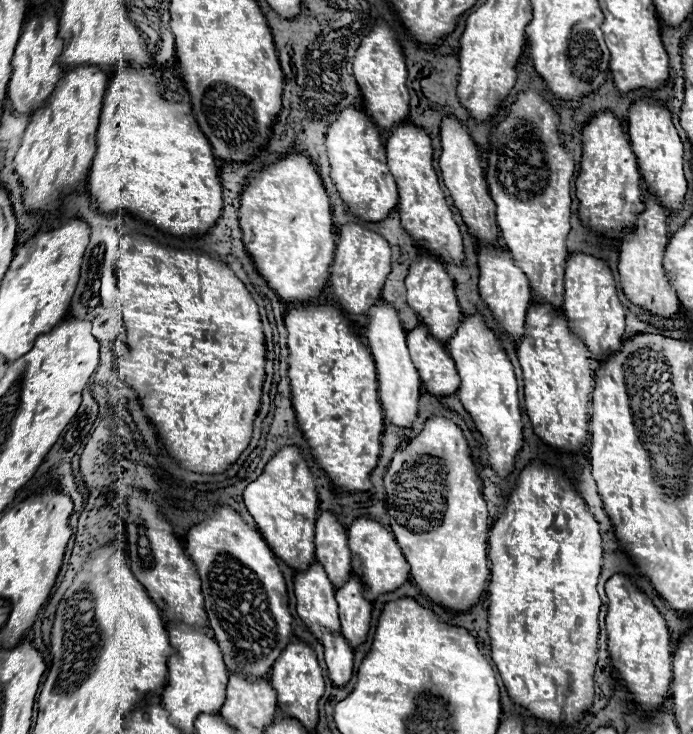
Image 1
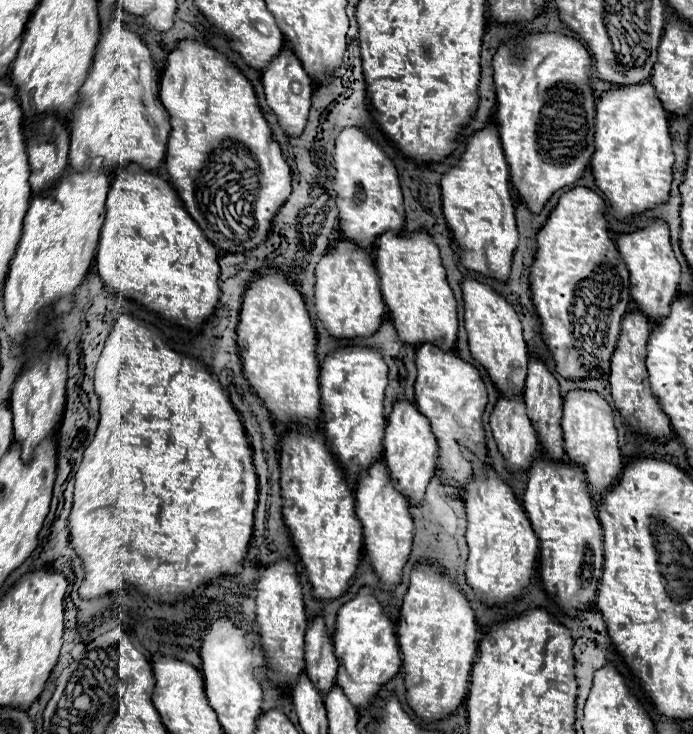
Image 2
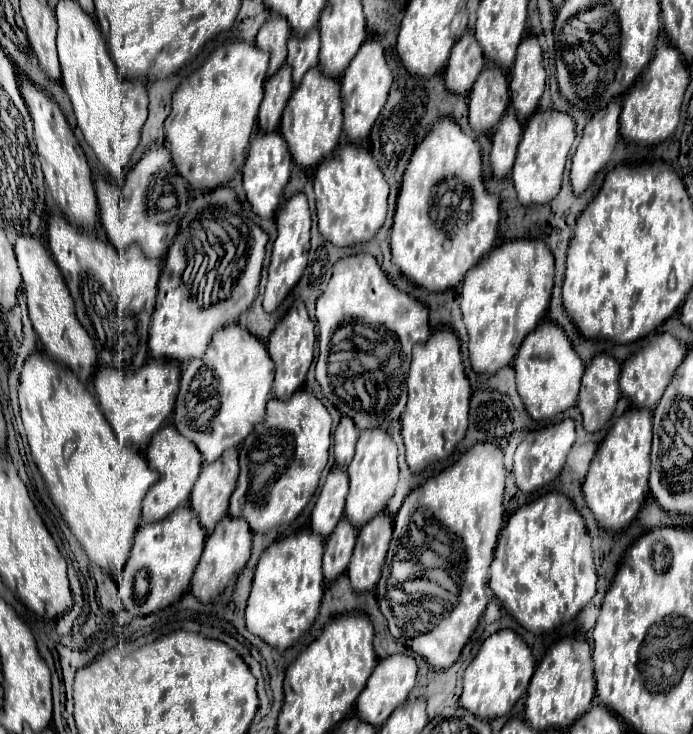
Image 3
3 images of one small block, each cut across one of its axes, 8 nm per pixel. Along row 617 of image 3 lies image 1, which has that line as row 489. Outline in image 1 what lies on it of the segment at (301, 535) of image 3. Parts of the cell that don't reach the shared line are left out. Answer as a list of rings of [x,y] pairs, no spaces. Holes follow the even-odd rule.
[[[296,446],[280,448],[264,466],[264,472],[246,486],[244,504],[268,546],[288,566],[302,572],[314,560],[314,524],[318,518],[316,478]]]

